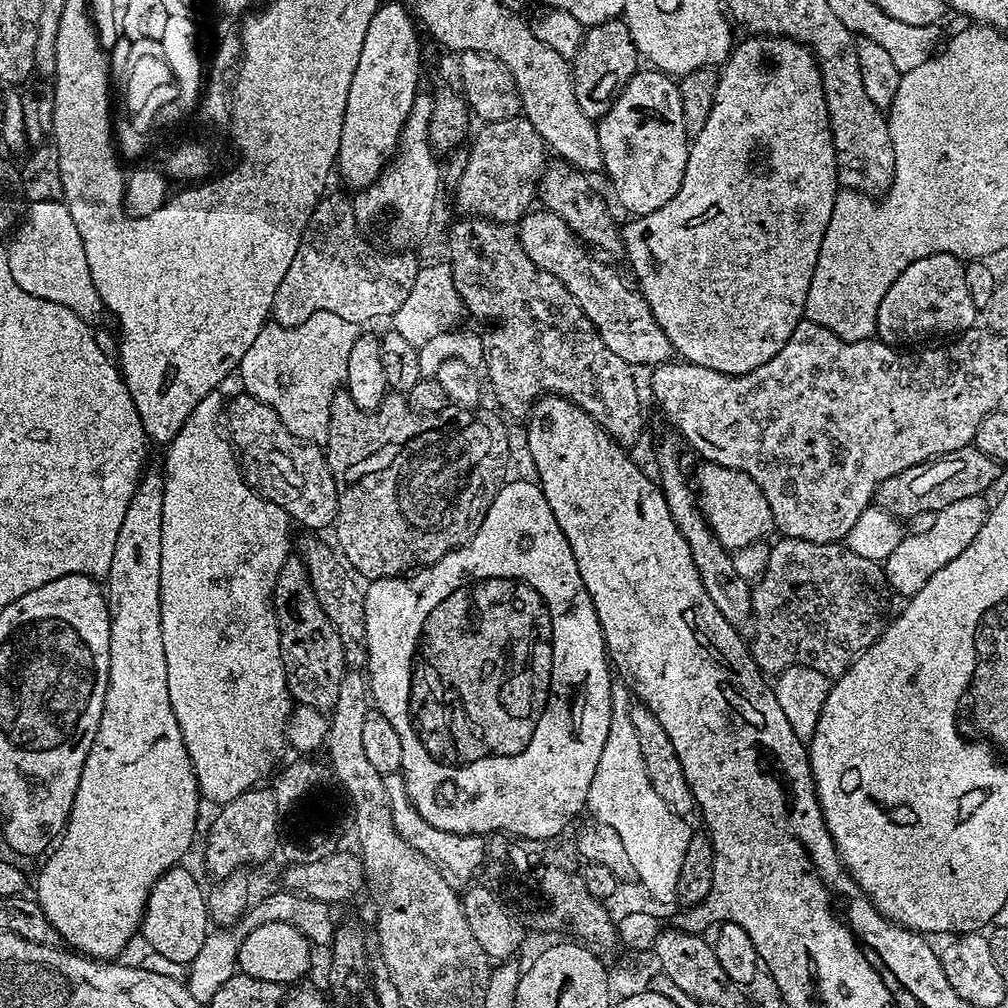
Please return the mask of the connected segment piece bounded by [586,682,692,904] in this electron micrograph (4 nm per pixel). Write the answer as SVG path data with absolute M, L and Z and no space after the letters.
M613 683L610 733L606 734L606 745L590 784L586 808L593 819L617 830L622 844L626 846L630 864L637 873L637 881L640 880L647 892L664 904L673 903L692 828L688 826L689 821L674 814L650 786L642 750L639 749L638 734L635 733L634 722L630 722L629 707L629 689L623 683Z

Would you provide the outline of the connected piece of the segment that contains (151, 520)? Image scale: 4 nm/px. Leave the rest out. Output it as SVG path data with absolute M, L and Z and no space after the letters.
M145 471L141 475L134 494L126 506L126 514L122 518L122 530L118 530L118 538L114 542L114 558L110 558L106 577L106 595L108 597L108 613L110 614L110 670L108 671L108 689L102 706L102 718L98 722L98 730L94 734L94 742L90 746L90 754L86 754L86 762L82 766L82 778L78 782L78 790L74 794L74 806L68 815L68 822L58 837L58 843L47 853L44 865L36 876L36 892L34 898L42 906L42 914L54 926L57 937L69 949L101 962L111 961L128 943L132 935L141 931L141 920L144 907L151 888L168 870L180 864L180 859L190 846L195 836L195 815L201 800L200 788L196 784L196 775L186 750L186 742L182 738L182 730L178 726L178 718L174 718L172 696L167 693L166 655L162 644L162 618L160 617L160 575L162 574L162 498L164 497L164 477L159 471Z

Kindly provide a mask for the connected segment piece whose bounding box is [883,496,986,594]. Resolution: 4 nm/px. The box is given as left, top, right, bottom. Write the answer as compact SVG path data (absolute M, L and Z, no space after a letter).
M984 496L962 498L958 504L951 504L946 506L943 512L937 512L934 526L930 526L930 530L922 530L920 536L905 535L895 552L888 555L886 569L883 571L887 587L896 587L898 591L904 592L903 594L916 592L920 585L926 583L928 577L938 574L938 570L942 570L946 562L958 558L958 554L966 550L970 542L974 542L974 534L982 530L986 515L984 502Z

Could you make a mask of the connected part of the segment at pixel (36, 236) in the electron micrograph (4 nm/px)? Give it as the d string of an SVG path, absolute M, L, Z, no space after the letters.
M50 199L29 203L10 241L7 245L7 266L14 282L22 290L34 297L58 302L89 322L103 315L101 296L90 278L85 246L63 201Z

